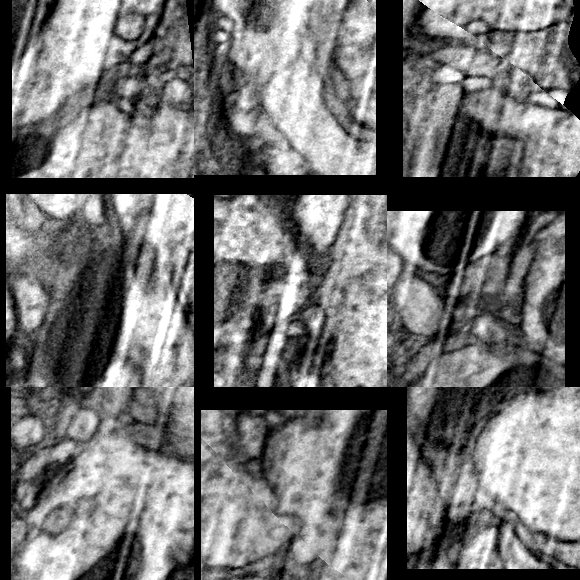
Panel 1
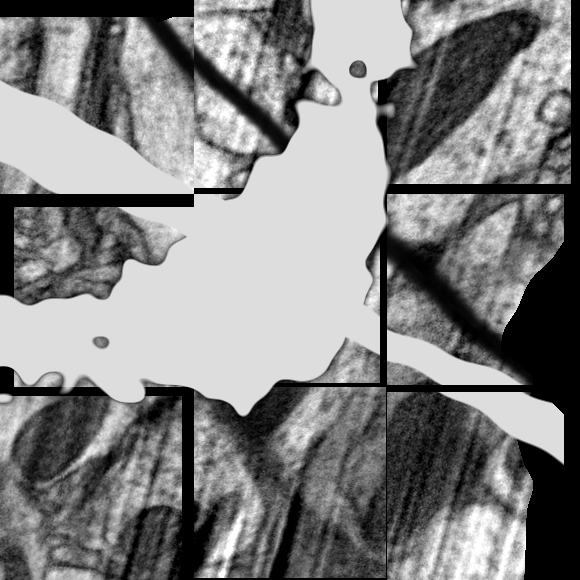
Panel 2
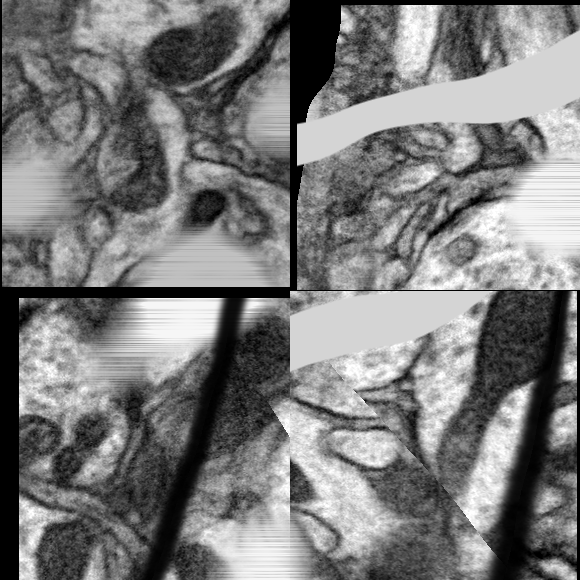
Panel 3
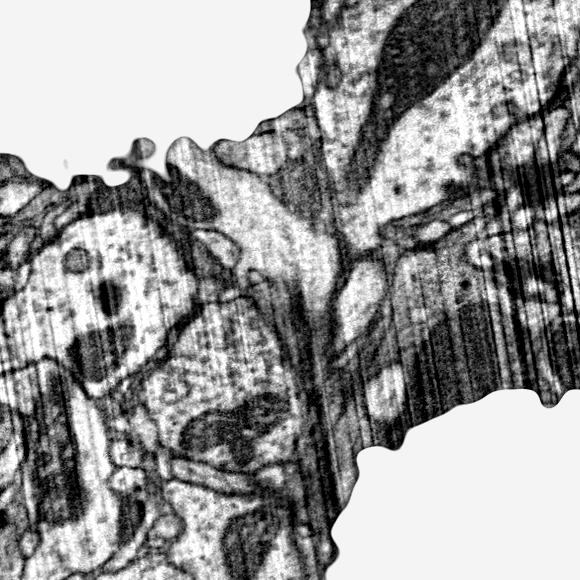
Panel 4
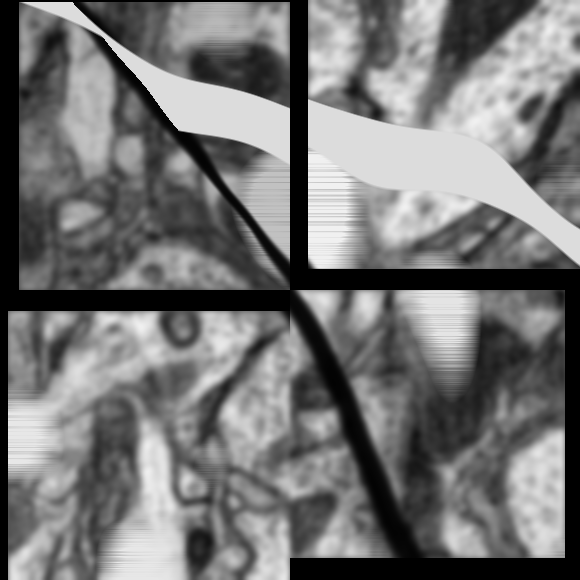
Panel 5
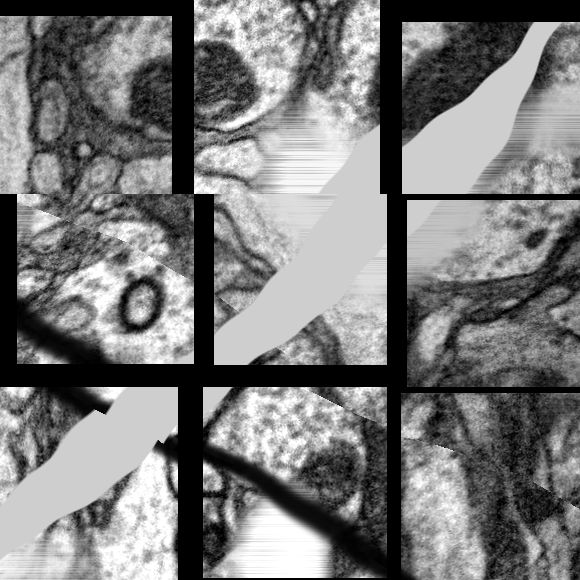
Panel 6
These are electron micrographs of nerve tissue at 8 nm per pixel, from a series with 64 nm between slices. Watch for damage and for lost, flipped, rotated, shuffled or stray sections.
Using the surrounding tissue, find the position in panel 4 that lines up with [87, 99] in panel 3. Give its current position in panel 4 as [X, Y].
[10, 422]

